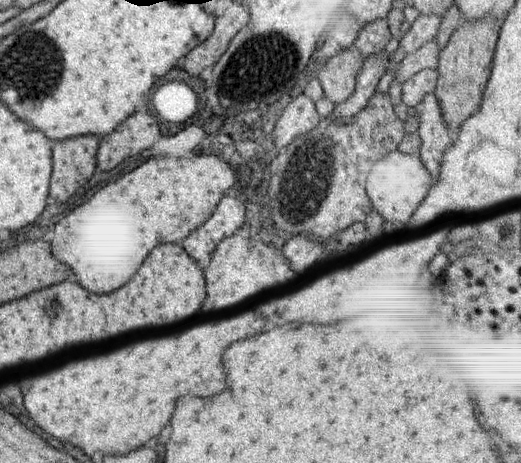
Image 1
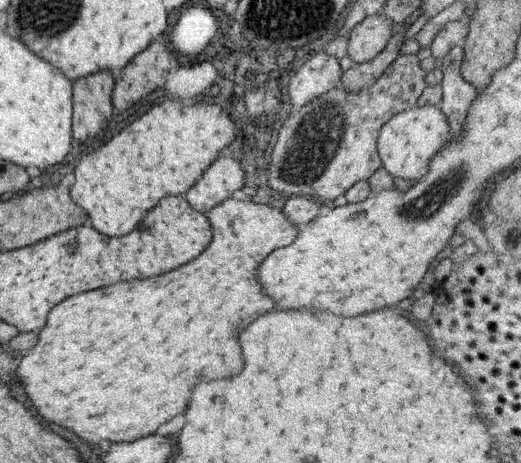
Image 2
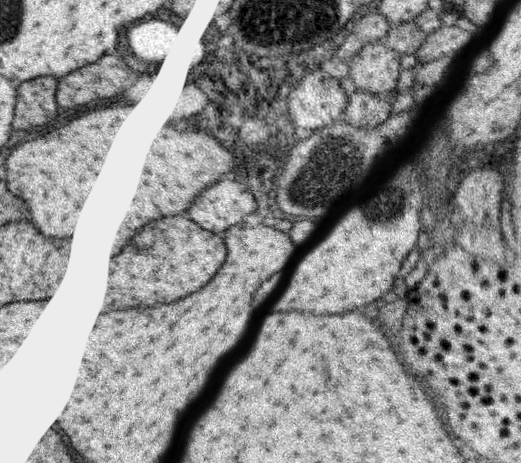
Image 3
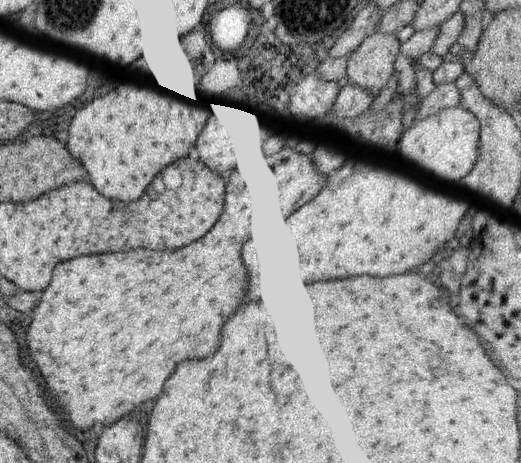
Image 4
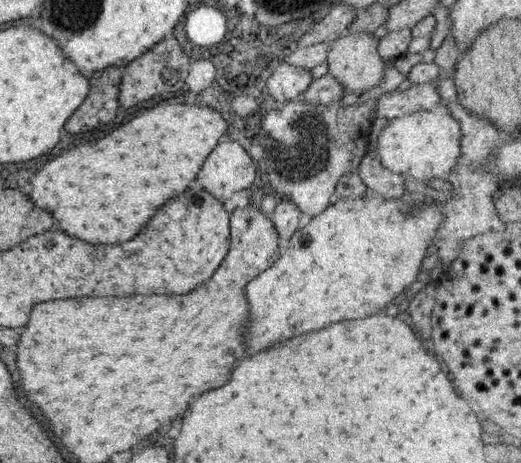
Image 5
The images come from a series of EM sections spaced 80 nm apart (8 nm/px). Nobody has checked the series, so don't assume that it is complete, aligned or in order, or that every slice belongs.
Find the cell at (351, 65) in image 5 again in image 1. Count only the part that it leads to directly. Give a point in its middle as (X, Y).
(337, 75)

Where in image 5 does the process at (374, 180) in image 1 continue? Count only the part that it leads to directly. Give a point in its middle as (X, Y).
(422, 145)

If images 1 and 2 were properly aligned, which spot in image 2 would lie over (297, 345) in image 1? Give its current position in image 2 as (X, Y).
(312, 325)

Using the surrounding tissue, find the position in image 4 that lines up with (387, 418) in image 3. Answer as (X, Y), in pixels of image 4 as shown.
(455, 368)

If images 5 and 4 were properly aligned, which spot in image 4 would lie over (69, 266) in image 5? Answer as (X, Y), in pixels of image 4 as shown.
(92, 223)

